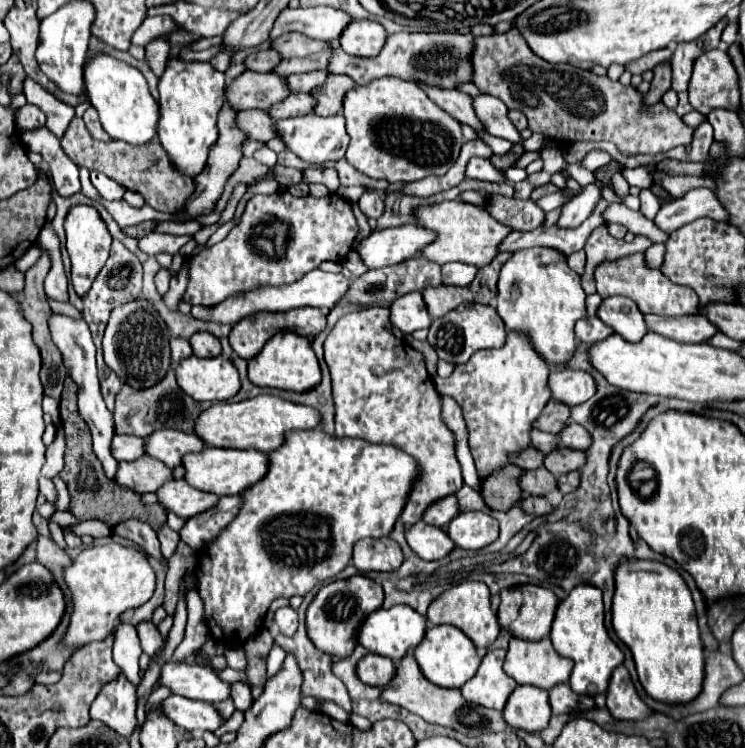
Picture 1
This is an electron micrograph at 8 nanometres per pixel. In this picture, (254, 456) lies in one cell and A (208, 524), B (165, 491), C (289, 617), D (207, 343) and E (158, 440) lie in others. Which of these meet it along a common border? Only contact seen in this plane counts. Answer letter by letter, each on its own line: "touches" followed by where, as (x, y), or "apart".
A: touches (228, 494)
B: touches (200, 489)
C: apart
D: apart
E: touches (190, 453)

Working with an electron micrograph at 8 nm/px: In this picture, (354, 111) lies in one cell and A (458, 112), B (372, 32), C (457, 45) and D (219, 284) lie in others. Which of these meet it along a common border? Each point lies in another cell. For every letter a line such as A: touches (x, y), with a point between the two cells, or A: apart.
A: touches (436, 103)
B: apart
C: touches (387, 75)
D: apart

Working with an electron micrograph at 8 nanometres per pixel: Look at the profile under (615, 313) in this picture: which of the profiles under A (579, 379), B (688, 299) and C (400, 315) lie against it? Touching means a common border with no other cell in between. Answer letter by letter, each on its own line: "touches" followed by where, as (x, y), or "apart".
A: apart
B: touches (629, 299)
C: apart

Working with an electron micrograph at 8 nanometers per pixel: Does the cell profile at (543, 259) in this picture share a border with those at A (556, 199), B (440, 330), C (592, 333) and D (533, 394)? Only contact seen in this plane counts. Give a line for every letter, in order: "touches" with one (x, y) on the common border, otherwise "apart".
A: apart
B: touches (501, 319)
C: touches (574, 325)
D: touches (532, 345)

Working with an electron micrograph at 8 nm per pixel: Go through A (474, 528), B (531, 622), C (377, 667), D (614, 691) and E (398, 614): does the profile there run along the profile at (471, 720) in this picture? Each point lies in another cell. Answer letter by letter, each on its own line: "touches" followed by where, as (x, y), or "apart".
A: apart
B: apart
C: touches (393, 678)
D: apart
E: touches (404, 657)

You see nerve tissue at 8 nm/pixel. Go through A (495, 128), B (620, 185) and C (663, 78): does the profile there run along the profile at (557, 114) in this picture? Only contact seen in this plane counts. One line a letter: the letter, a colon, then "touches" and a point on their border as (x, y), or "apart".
A: touches (496, 97)
B: apart
C: touches (649, 104)

